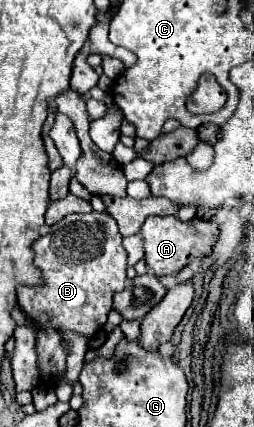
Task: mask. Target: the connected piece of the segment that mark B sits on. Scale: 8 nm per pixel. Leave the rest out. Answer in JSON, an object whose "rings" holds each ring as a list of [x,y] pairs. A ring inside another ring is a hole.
{"rings":[[[90,212],[90,214],[72,214],[56,222],[48,234],[34,242],[36,266],[44,272],[46,284],[42,288],[20,288],[18,306],[26,316],[44,332],[74,332],[84,338],[94,338],[106,324],[108,312],[112,310],[114,292],[124,290],[128,256],[122,248],[122,236],[118,234],[118,224],[108,212]]]}

